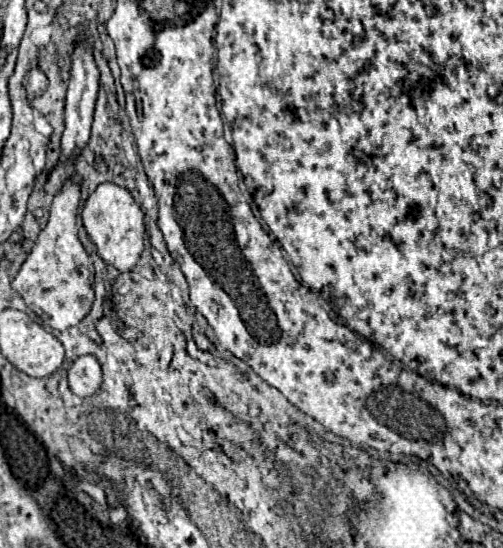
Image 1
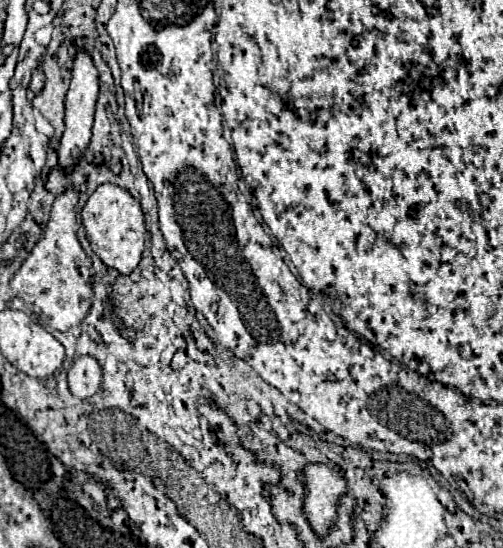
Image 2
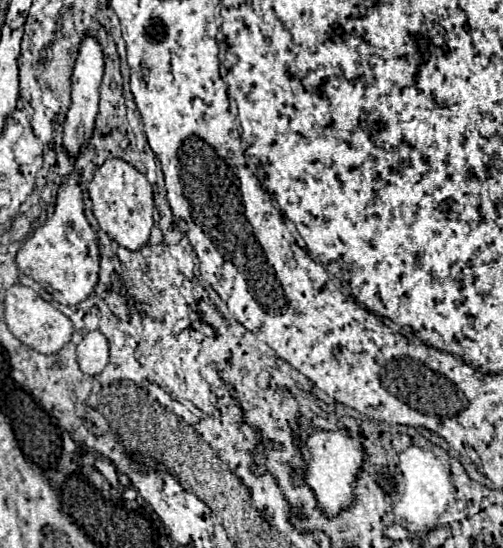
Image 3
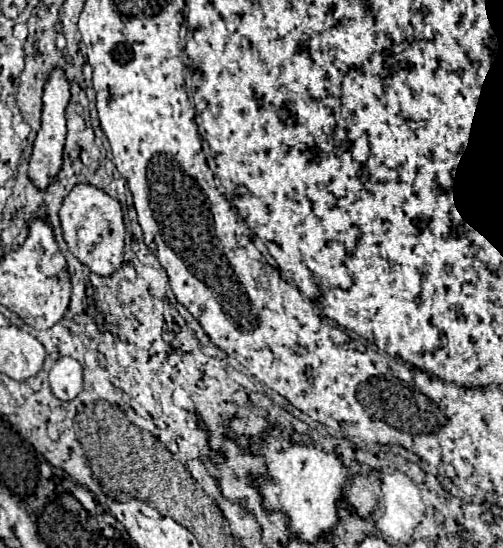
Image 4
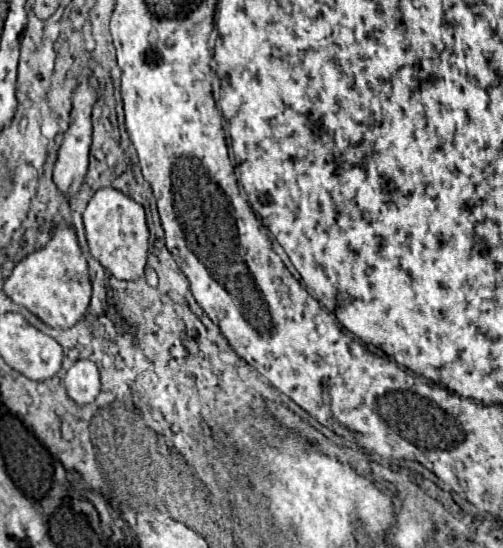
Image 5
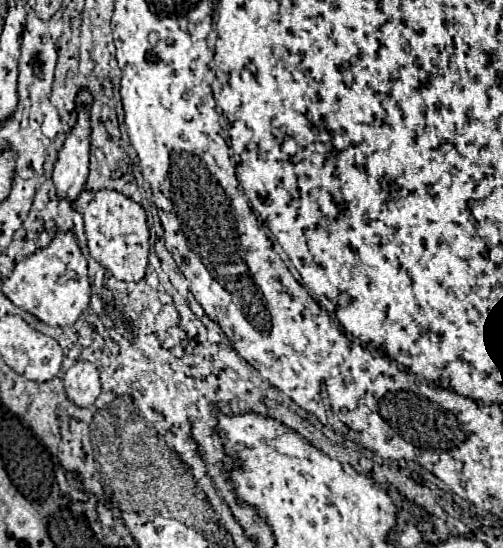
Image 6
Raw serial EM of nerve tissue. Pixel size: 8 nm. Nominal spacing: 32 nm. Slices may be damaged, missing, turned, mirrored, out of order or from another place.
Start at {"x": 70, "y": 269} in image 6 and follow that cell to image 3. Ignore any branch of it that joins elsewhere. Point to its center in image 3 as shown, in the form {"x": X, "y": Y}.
{"x": 64, "y": 255}

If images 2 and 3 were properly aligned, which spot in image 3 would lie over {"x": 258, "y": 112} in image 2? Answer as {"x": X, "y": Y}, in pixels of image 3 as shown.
{"x": 264, "y": 84}

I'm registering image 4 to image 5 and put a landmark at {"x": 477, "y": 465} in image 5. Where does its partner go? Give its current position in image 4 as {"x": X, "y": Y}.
{"x": 463, "y": 449}

